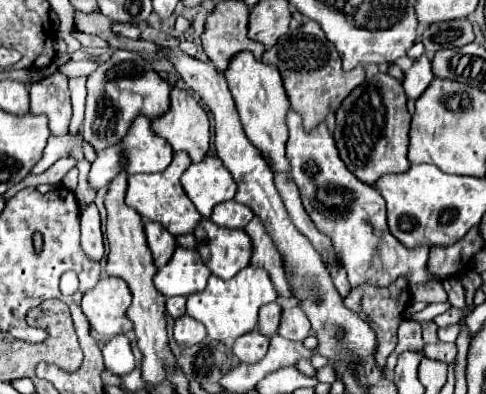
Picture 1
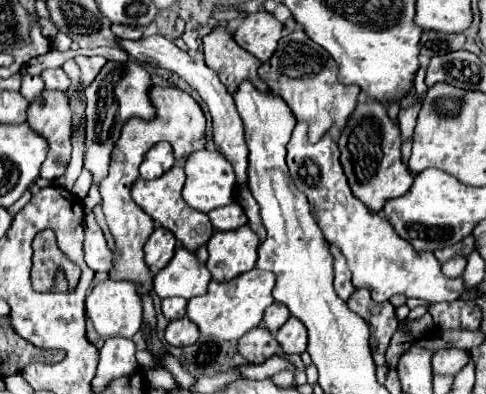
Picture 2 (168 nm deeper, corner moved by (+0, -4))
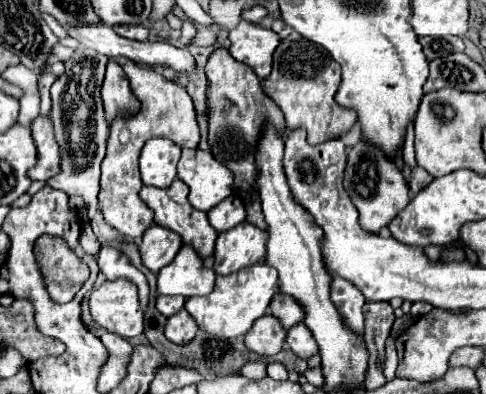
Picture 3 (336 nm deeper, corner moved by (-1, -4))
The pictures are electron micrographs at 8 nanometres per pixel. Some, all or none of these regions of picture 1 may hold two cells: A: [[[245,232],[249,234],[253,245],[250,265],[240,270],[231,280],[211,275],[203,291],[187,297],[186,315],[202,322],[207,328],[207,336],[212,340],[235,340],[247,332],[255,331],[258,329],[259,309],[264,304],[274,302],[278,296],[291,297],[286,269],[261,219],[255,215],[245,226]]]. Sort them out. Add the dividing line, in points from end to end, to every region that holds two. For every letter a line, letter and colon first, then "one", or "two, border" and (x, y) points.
A: two, border (249, 265), (260, 267), (268, 274), (270, 282), (278, 295)

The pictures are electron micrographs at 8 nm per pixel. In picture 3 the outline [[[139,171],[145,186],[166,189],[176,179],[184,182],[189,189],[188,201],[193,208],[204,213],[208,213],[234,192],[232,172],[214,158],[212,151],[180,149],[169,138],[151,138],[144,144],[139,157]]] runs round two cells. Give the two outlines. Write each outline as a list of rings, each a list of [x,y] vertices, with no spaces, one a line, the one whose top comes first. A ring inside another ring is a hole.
[[[151,138],[144,144],[139,157],[143,185],[166,189],[177,179],[181,149],[169,138]]]
[[[181,149],[177,179],[188,186],[192,207],[204,213],[234,192],[232,172],[214,158],[212,151]]]

